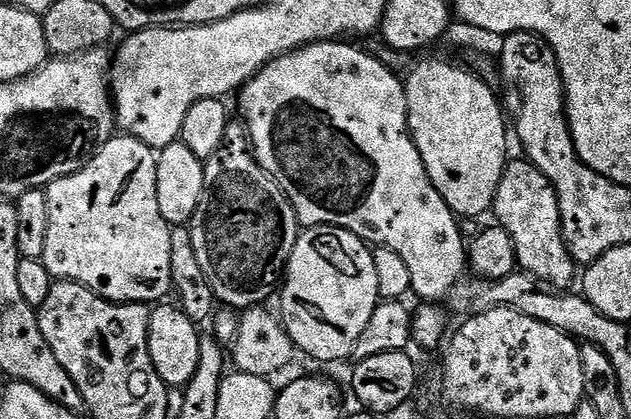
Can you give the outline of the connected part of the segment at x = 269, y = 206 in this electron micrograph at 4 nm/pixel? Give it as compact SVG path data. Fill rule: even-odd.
M228 124L222 147L213 151L203 170L205 191L189 222L193 251L197 251L201 271L205 271L209 287L213 287L216 298L222 304L224 301L236 311L262 306L274 293L276 296L284 280L287 261L291 258L291 252L301 232L299 216L295 214L291 201L283 194L278 183L255 162L251 139L242 124Z

